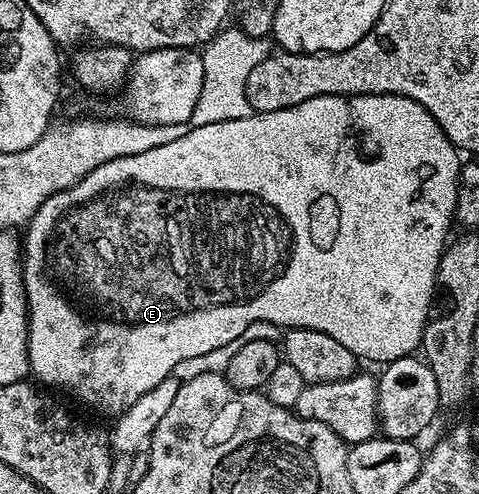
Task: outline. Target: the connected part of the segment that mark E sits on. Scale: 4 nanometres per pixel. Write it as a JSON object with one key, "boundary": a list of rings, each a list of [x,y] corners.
{"boundary":[[[329,94],[328,96],[316,96],[312,100],[304,100],[304,104],[296,104],[292,108],[280,108],[276,112],[264,112],[259,114],[252,112],[247,118],[240,120],[228,120],[220,124],[204,124],[203,126],[191,126],[190,131],[180,140],[172,140],[172,144],[160,144],[156,148],[148,148],[148,152],[136,152],[132,156],[124,156],[116,160],[108,160],[108,164],[100,164],[88,176],[84,176],[70,190],[61,190],[44,204],[40,204],[37,212],[31,216],[24,227],[24,257],[21,259],[23,281],[26,284],[26,301],[30,312],[30,369],[33,377],[38,377],[39,383],[51,382],[54,386],[63,386],[71,390],[78,398],[83,398],[94,410],[102,414],[118,416],[138,397],[155,388],[165,378],[173,375],[173,369],[180,360],[188,360],[192,356],[204,356],[204,352],[212,352],[229,342],[238,342],[242,338],[244,328],[269,324],[274,328],[308,328],[316,332],[324,332],[344,344],[348,352],[352,352],[355,358],[370,362],[385,364],[394,362],[397,358],[411,357],[422,345],[422,329],[426,326],[426,319],[432,313],[432,303],[436,298],[436,283],[438,281],[438,265],[442,259],[442,252],[448,245],[450,234],[450,222],[455,221],[454,209],[456,208],[456,192],[458,191],[458,172],[460,169],[460,154],[454,145],[444,136],[440,124],[416,100],[399,94]]]}

